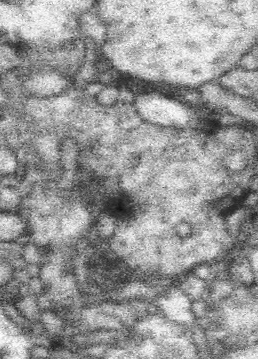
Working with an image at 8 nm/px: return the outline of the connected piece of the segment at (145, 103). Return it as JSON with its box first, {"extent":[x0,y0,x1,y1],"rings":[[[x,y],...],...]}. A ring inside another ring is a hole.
{"extent":[132,91,212,129],"rings":[[[156,91],[140,93],[134,97],[132,103],[142,117],[142,121],[148,121],[152,125],[162,127],[176,127],[184,129],[188,125],[198,125],[200,121],[212,119],[210,109],[194,109],[192,105],[184,105],[172,97],[164,97]]]}

